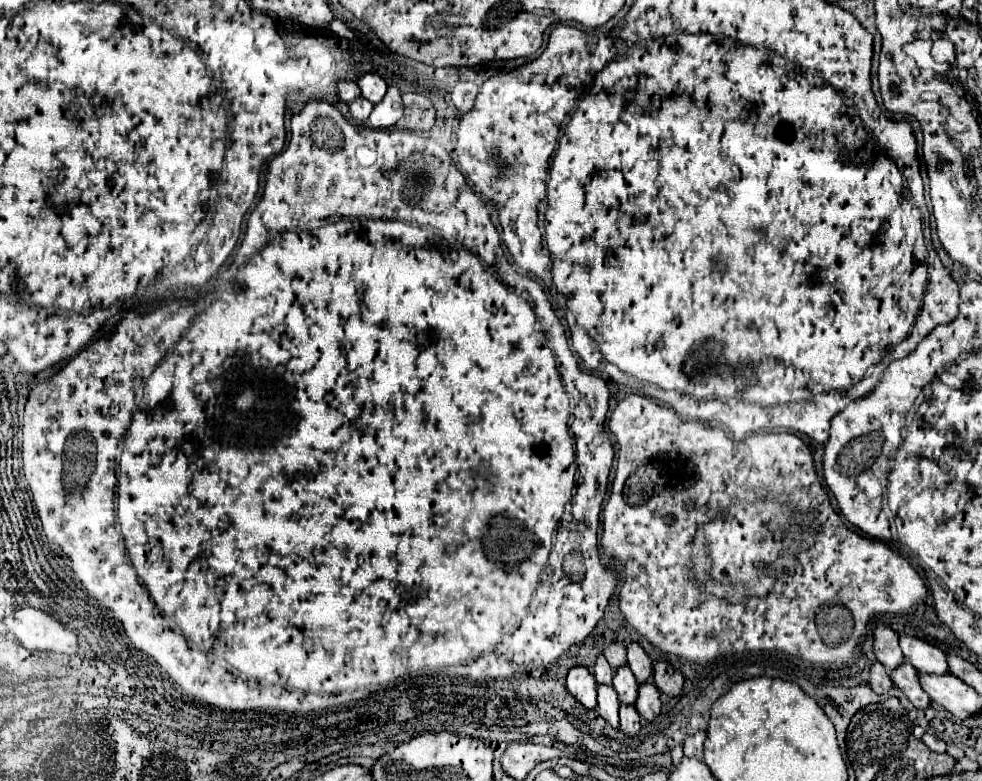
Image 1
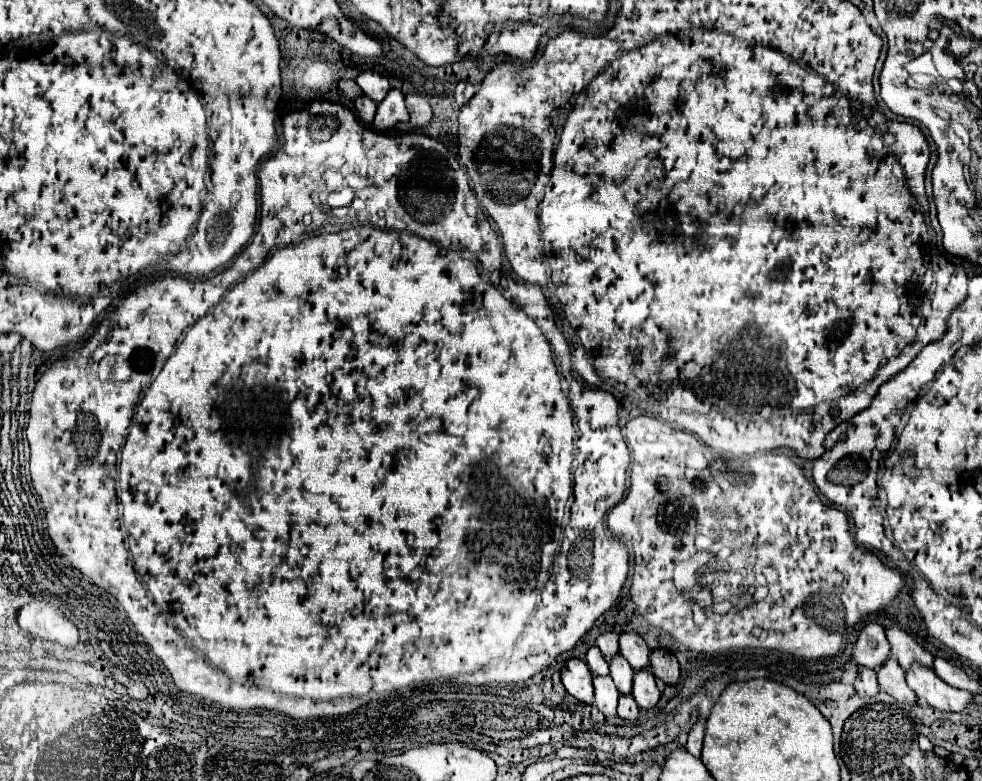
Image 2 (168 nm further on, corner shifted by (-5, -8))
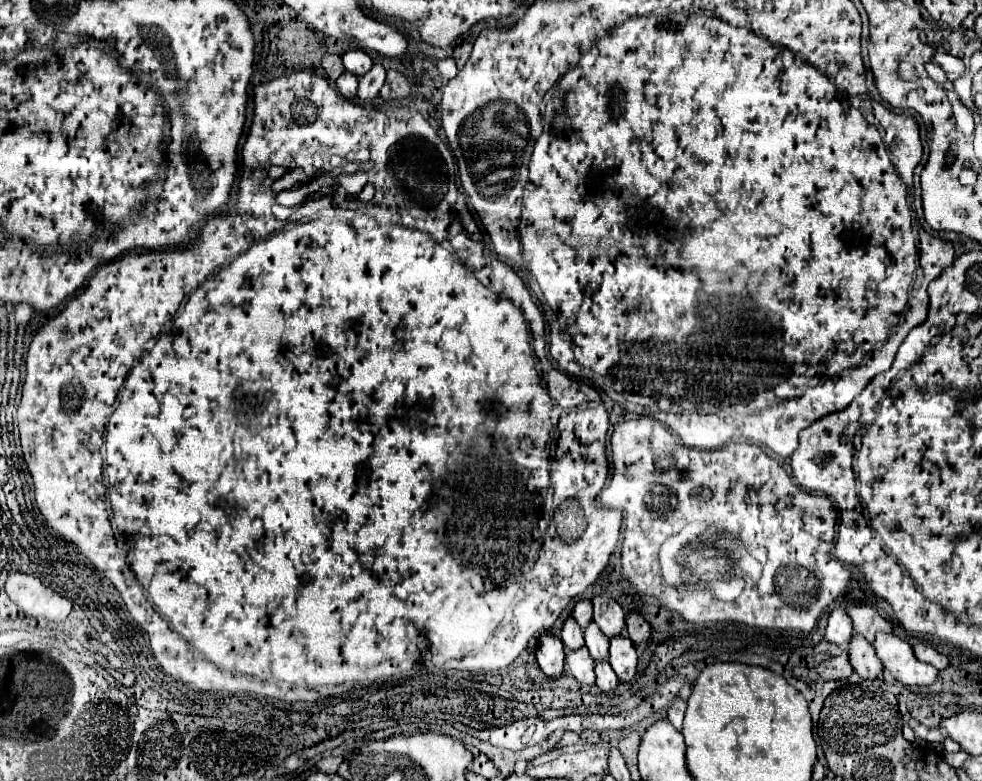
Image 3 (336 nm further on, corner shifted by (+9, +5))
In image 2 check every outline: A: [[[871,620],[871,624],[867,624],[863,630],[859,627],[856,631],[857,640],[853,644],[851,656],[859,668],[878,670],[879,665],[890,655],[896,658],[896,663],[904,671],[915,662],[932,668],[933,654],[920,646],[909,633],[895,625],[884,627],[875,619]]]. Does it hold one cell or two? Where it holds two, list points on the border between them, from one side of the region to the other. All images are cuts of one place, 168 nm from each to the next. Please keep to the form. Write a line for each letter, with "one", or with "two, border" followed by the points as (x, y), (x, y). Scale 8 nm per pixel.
A: two, border (884, 627), (883, 634), (889, 644), (890, 654)

